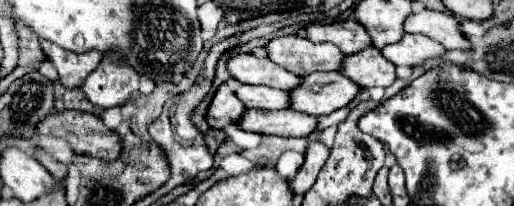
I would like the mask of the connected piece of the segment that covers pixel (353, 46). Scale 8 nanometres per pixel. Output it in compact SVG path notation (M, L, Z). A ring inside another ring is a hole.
M353 19L347 21L337 21L331 25L309 25L307 27L307 39L311 39L313 43L333 43L337 45L345 55L353 55L359 53L367 47L373 45L371 37L367 37L367 31L363 25L359 25Z

